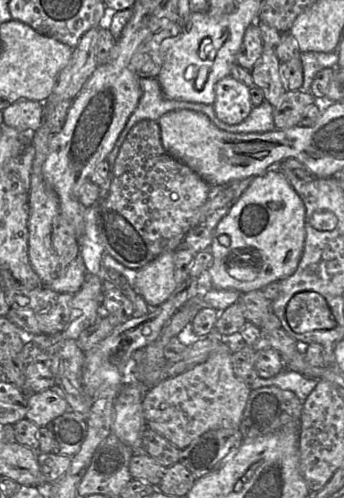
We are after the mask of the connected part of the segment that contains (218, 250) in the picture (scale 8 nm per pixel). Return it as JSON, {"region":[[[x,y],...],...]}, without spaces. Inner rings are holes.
{"region":[[[266,171],[264,174],[256,176],[253,178],[252,182],[248,188],[242,193],[236,204],[230,209],[227,215],[225,215],[220,222],[217,224],[215,230],[213,231],[213,239],[210,246],[210,252],[212,254],[212,263],[208,267],[208,272],[211,277],[212,288],[214,289],[233,289],[240,291],[241,293],[247,293],[254,290],[262,290],[264,286],[271,282],[280,281],[295,272],[299,261],[302,257],[304,243],[305,243],[305,205],[297,194],[297,192],[292,188],[292,186],[287,181],[284,174],[280,171]],[[221,235],[228,235],[230,237],[230,244],[223,246],[219,242],[219,237]]]}

